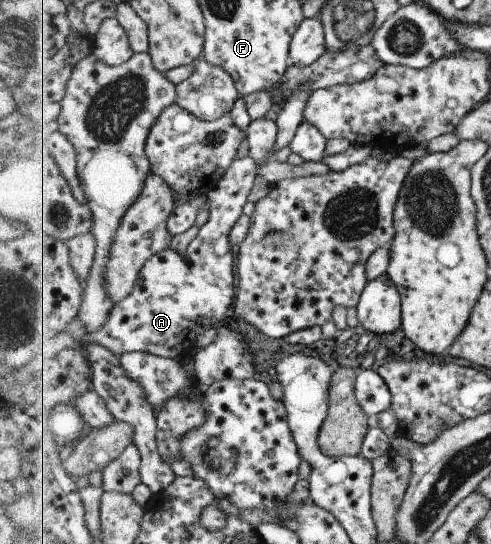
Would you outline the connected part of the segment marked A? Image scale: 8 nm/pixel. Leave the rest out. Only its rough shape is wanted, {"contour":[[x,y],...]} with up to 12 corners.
{"contour":[[258,162],[206,194],[186,254],[148,260],[108,322],[72,342],[183,360],[237,294],[230,234]]}

